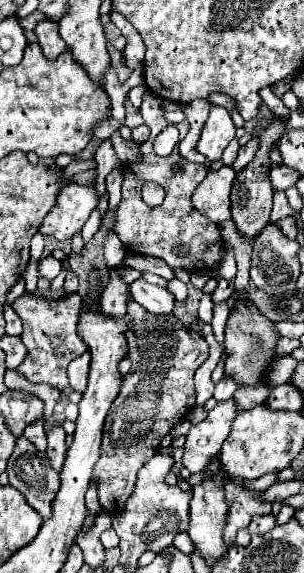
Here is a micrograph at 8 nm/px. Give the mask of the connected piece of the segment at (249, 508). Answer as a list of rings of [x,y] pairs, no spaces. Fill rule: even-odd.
[[[230,479],[226,481],[226,503],[230,509],[228,523],[224,529],[226,547],[234,545],[236,531],[240,527],[248,527],[248,523],[254,515],[264,515],[264,513],[272,511],[272,505],[266,505],[266,501],[258,501],[258,493],[262,493],[262,491],[248,489]]]

